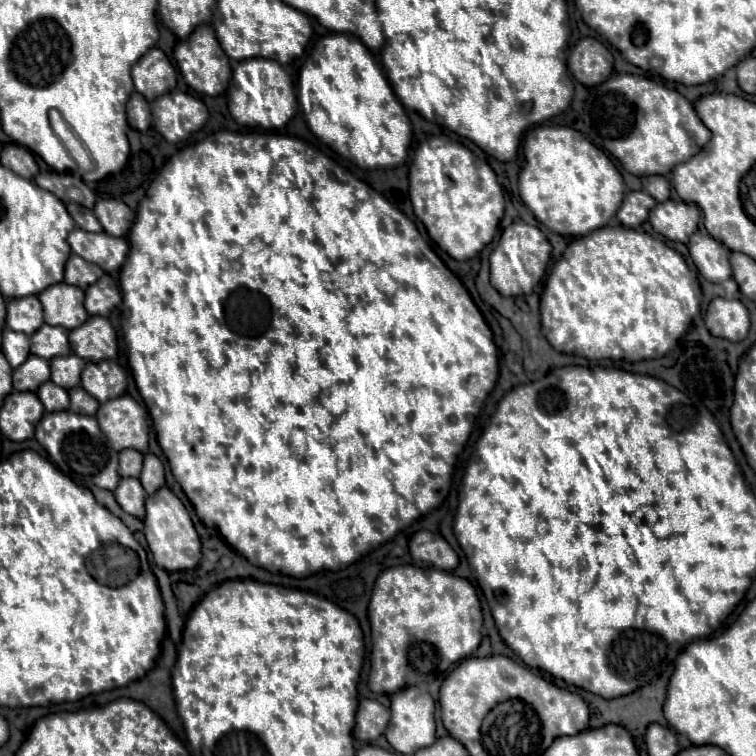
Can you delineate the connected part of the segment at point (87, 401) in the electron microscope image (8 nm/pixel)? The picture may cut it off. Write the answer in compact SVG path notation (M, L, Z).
M77 386L75 390L69 390L69 398L71 398L71 410L75 410L77 414L95 416L99 402L95 402L95 398L91 398L91 394L87 394L81 386Z

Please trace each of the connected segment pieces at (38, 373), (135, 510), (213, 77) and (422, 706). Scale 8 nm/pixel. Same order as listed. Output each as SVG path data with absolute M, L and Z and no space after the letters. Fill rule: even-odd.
M29 356L19 368L13 370L13 386L17 392L37 392L49 380L49 362L39 356Z
M121 478L113 494L127 514L137 518L145 516L145 490L137 478Z
M203 24L199 26L189 40L179 42L175 48L175 60L177 66L185 78L185 82L189 84L189 88L193 88L199 94L207 94L207 96L221 96L231 80L231 62L229 58L221 52L217 40L213 38L213 30L211 26Z
M409 686L407 690L399 690L391 700L391 722L385 730L387 742L401 754L413 754L419 748L431 746L435 742L435 702L429 692L419 686Z

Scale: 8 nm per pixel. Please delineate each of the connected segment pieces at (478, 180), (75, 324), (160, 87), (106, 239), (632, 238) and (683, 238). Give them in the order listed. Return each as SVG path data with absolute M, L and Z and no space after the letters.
M447 134L433 136L417 148L409 168L409 198L431 240L455 260L469 260L479 254L495 238L505 212L503 194L491 168Z
M65 282L53 284L39 294L39 302L45 312L45 322L51 326L61 326L65 330L79 328L87 318L83 306L85 292L77 286L67 286Z
M151 48L131 70L135 90L153 102L157 96L163 96L175 90L177 72L159 48Z
M75 228L67 238L71 250L85 258L87 262L95 262L105 272L119 270L127 258L129 244L125 238L109 236L107 232L99 234L87 234L81 228Z
M615 226L615 228L601 228L595 230L583 238L573 240L567 250L563 252L561 260L557 260L547 278L545 284L545 292L541 296L541 322L543 322L543 334L549 340L549 344L563 354L581 354L587 356L589 360L625 360L625 362L639 362L639 360L653 360L653 358L663 358L663 354L667 354L673 346L676 346L681 338L687 333L693 316L699 314L699 282L689 270L687 264L683 260L683 256L679 252L675 252L673 248L669 248L663 240L653 238L652 235L646 233L642 228L631 229L623 226Z
M667 200L655 206L649 214L649 222L655 232L673 242L689 242L689 236L697 230L701 210L695 204L683 200Z

